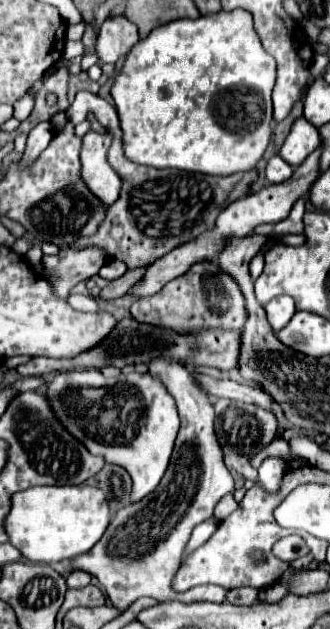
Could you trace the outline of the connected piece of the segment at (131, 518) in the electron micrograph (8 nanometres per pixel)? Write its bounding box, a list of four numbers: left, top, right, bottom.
[72,357,234,611]

